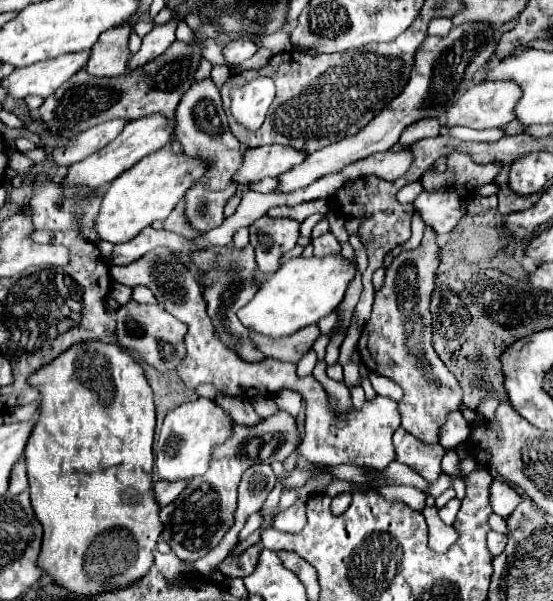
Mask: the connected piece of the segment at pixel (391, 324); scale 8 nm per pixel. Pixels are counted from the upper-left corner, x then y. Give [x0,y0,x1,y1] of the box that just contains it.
[359,227,461,445]

